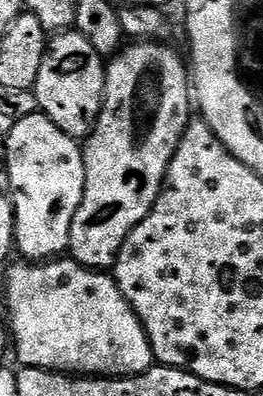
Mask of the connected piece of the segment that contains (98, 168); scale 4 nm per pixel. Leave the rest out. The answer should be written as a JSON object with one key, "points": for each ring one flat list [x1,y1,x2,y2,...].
{"points":[[160,39,133,40,125,44,106,65,102,111,92,133,82,145,86,171,84,198,74,215,68,244,71,260,88,269,111,270,130,231,134,231,134,227,138,227,138,223,142,223,142,219,151,213,152,206,160,198,160,190,168,180,170,163,182,143,182,135,190,120,188,112,194,109,194,101,190,96,189,66,185,58,183,61,170,46,162,42]]}

